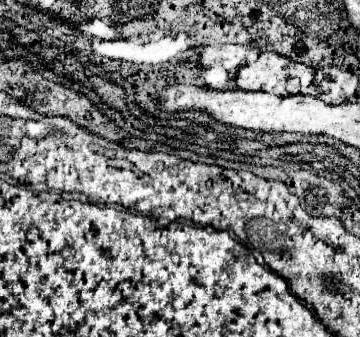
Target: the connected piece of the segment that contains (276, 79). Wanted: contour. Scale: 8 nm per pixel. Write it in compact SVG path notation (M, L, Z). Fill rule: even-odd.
M264 52L256 62L244 64L236 74L240 90L262 90L276 96L296 94L298 86L310 86L314 70L274 52Z

